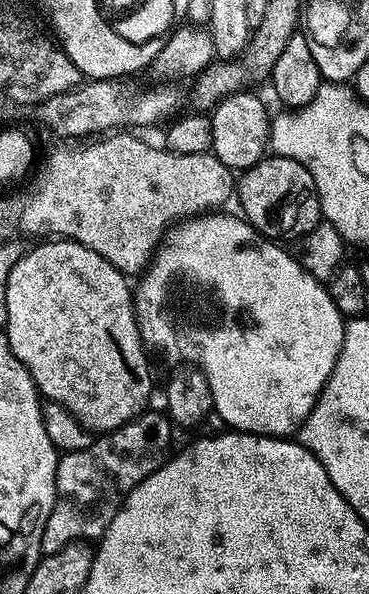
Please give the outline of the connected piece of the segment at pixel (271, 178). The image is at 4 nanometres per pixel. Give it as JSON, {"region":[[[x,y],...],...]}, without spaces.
{"region":[[[265,156],[238,178],[238,198],[243,217],[269,240],[303,239],[322,221],[314,176],[298,160]]]}

